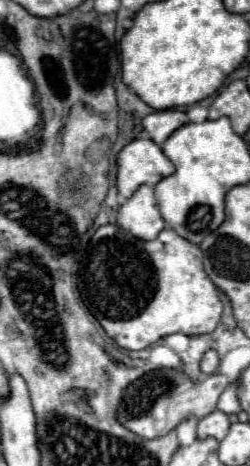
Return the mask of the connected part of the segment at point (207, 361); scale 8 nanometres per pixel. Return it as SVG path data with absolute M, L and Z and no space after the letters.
M208 349L202 357L200 369L204 375L212 375L212 373L216 373L216 367L218 367L218 353L214 349Z

